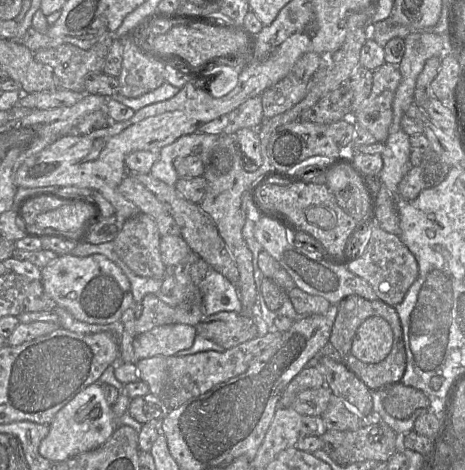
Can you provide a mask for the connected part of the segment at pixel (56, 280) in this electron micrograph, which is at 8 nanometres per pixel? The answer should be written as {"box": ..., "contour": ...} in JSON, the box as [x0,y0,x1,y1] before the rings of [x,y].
{"box":[41,254,135,324],"contour":[[[101,254],[77,257],[61,255],[41,268],[41,282],[45,293],[57,306],[66,309],[75,319],[90,324],[119,322],[135,301],[128,278],[122,270]]]}

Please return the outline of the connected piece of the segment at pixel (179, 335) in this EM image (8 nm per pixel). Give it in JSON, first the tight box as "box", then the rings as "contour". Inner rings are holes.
{"box":[134,324,196,360],"contour":[[[187,324],[158,326],[134,339],[134,353],[139,360],[155,356],[171,357],[189,349],[196,335],[196,328]]]}

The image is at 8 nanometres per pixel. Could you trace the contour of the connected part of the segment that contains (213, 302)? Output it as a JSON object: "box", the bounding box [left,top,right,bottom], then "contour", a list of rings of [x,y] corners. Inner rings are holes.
{"box":[198,270,242,317],"contour":[[[210,270],[198,285],[203,295],[204,317],[222,311],[241,314],[242,305],[237,287],[215,270]]]}

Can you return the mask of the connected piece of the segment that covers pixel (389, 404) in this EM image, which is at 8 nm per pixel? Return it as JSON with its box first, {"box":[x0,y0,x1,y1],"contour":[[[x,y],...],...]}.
{"box":[377,382,430,419],"contour":[[[396,382],[377,389],[385,411],[396,419],[405,419],[416,409],[428,409],[430,400],[421,390]]]}

